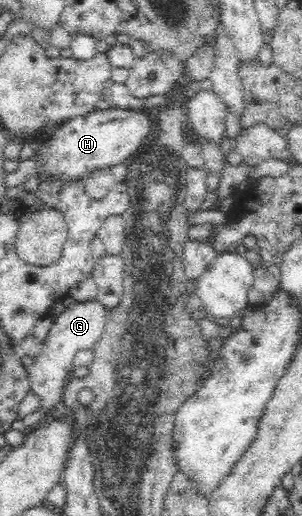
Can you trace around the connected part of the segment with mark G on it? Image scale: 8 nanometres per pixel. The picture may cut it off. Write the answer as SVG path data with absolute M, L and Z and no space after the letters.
M97 298L90 301L76 301L65 311L53 318L51 330L42 341L39 356L26 368L30 392L40 399L42 407L48 411L62 405L63 388L67 386L74 370L73 361L79 350L89 350L97 343L106 322L106 307Z

